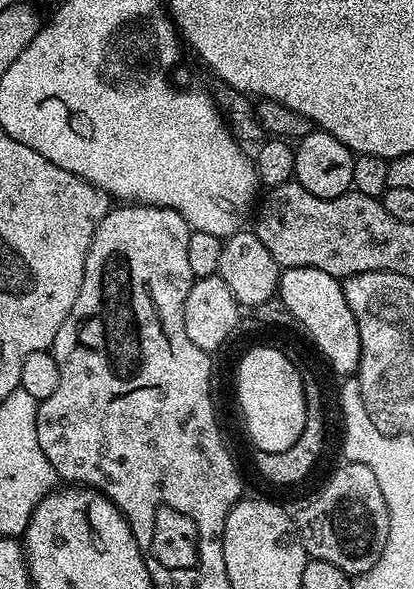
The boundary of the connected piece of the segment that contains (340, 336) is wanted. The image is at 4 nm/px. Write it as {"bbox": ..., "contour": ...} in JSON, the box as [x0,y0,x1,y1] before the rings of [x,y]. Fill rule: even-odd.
{"bbox":[277,267,360,377],"contour":[[[287,267],[281,272],[278,281],[277,298],[282,299],[284,305],[292,313],[297,326],[310,334],[310,339],[322,350],[324,358],[330,362],[330,367],[342,377],[350,377],[358,370],[360,361],[360,329],[356,325],[356,317],[352,317],[352,309],[348,309],[346,295],[342,292],[342,283],[328,273],[321,272],[314,267]]]}

